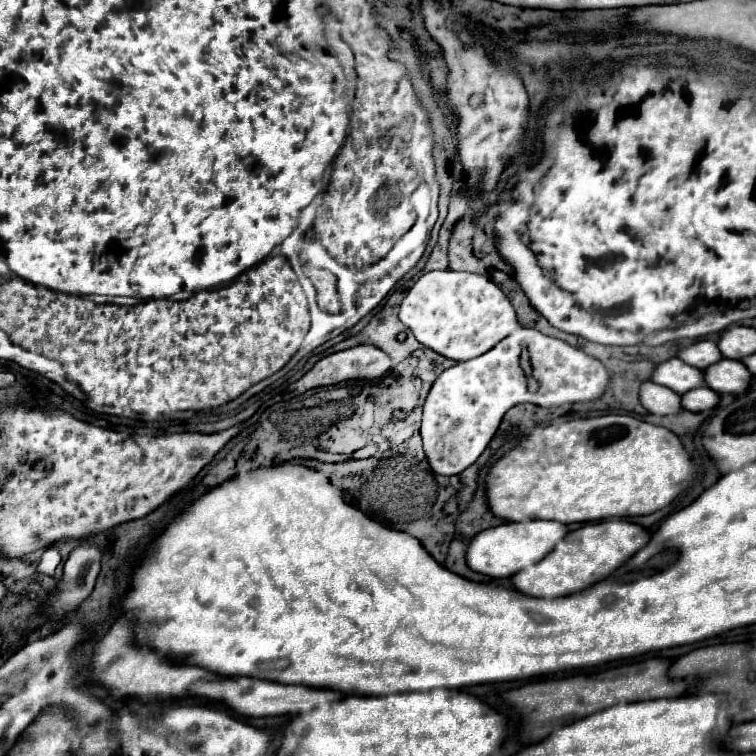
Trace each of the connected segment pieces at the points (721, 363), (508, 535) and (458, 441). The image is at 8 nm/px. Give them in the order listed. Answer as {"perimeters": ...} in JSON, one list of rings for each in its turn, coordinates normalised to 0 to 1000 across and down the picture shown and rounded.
{"perimeters":[[[[955,474],[931,489],[931,505],[950,521],[976,521],[989,513],[995,495],[979,476]]],[[[690,688],[690,690],[672,690],[653,698],[643,698],[632,704],[624,717],[619,720],[616,743],[627,757],[635,757],[646,765],[675,765],[677,759],[688,757],[696,749],[709,746],[717,741],[730,725],[751,706],[751,698],[741,690],[730,688]]],[[[683,437],[661,450],[651,463],[606,479],[577,500],[561,534],[556,566],[566,614],[577,627],[601,630],[627,614],[659,569],[664,550],[677,537],[688,534],[688,529],[706,532],[720,540],[735,540],[757,532],[780,532],[799,521],[804,508],[799,481],[741,448],[720,447],[725,460],[722,455],[714,458],[709,468],[698,468],[700,476],[693,478],[690,460],[702,456],[706,442],[709,437],[696,437],[693,442]]]]}

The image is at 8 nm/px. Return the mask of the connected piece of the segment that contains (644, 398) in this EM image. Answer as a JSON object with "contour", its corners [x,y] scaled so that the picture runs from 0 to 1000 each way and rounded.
{"contour":[[[852,505],[847,511],[847,534],[860,545],[870,550],[881,548],[894,548],[899,537],[899,524],[889,519],[881,511],[870,511],[865,505]]]}

